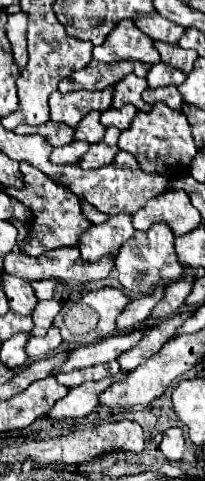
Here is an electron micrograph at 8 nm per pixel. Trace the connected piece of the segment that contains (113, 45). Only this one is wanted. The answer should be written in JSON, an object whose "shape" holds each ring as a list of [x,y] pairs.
{"shape":[[[123,19],[123,23],[117,23],[115,29],[107,35],[105,43],[93,47],[93,59],[97,61],[113,63],[127,57],[149,65],[161,61],[159,53],[155,51],[155,43],[131,19]]]}

